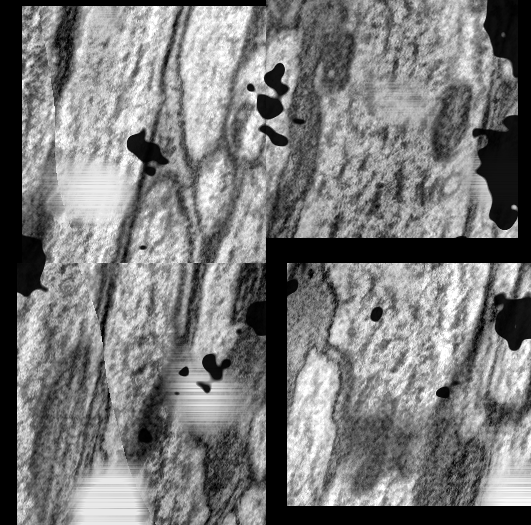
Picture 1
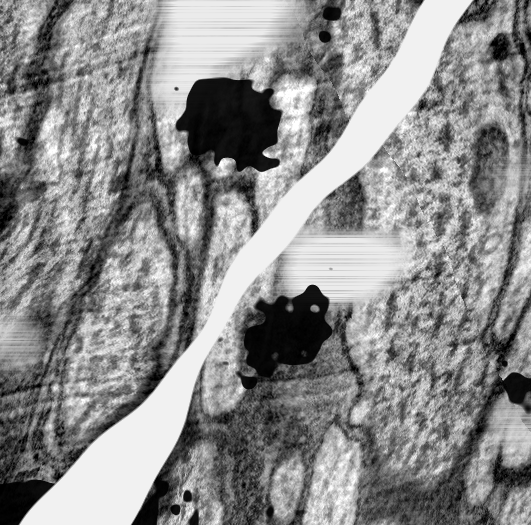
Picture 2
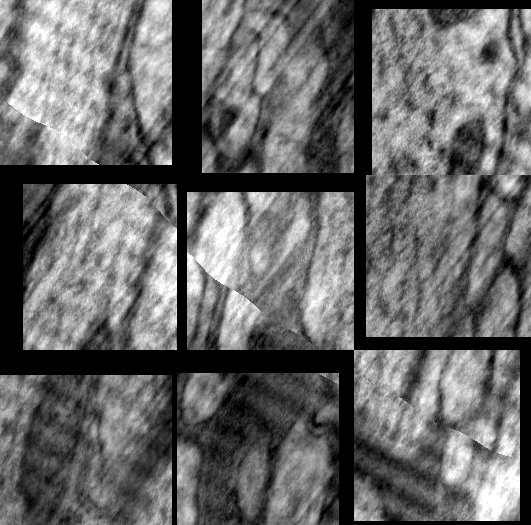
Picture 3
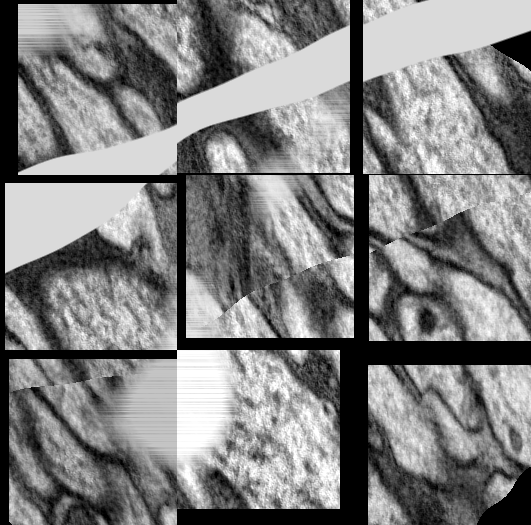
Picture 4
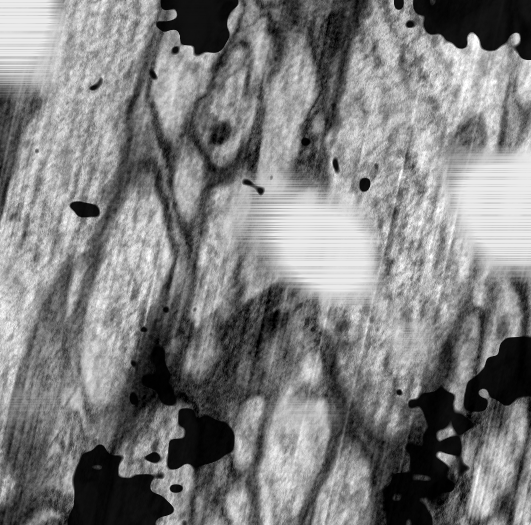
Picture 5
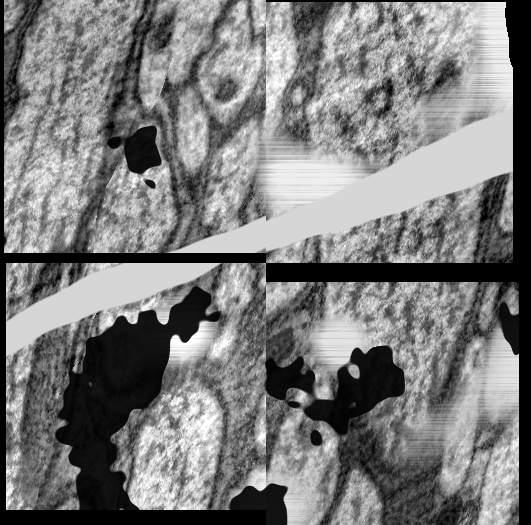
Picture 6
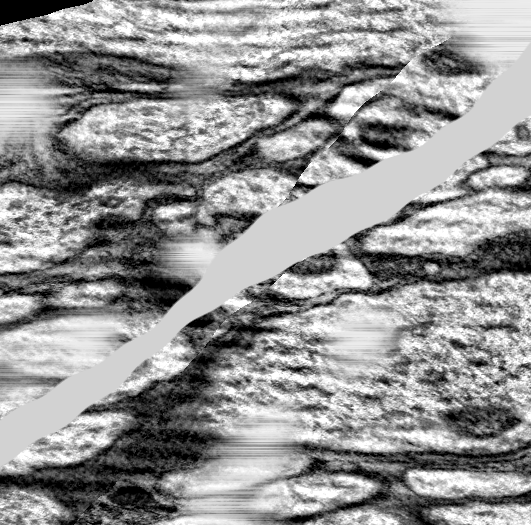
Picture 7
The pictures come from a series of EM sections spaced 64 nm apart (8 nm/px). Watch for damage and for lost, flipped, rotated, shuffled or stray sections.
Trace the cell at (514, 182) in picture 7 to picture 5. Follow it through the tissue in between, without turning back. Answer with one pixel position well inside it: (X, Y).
(262, 48)

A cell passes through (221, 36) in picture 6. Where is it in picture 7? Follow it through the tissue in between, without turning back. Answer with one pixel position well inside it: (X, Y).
(397, 135)

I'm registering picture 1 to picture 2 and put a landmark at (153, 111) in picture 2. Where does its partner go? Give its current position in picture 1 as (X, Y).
(178, 89)

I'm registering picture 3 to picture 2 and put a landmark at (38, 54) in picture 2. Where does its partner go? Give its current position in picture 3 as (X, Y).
(16, 23)

